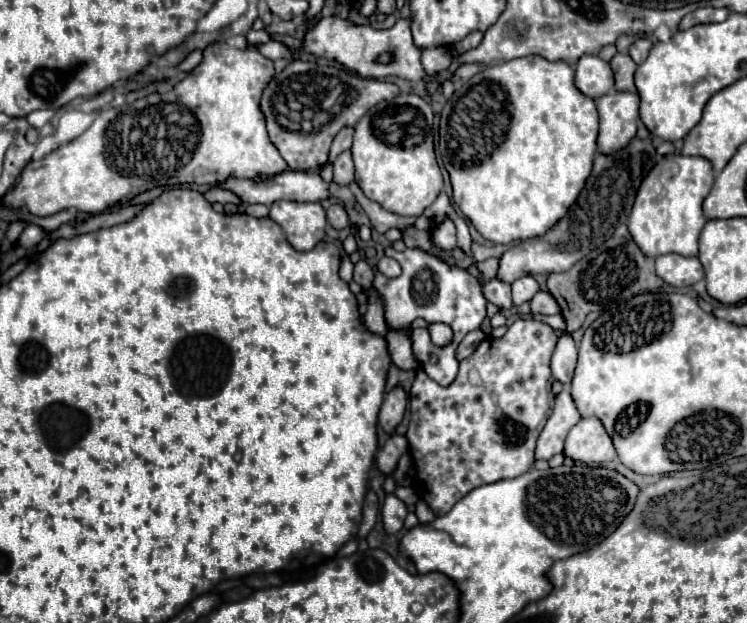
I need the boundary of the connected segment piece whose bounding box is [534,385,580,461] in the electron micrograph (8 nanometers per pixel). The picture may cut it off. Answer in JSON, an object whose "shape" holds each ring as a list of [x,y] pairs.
{"shape":[[[568,385],[564,387],[562,393],[556,395],[556,403],[552,409],[550,419],[546,421],[538,443],[536,443],[536,451],[534,451],[534,459],[550,459],[556,453],[562,453],[562,445],[564,439],[568,435],[568,431],[580,421],[580,415],[576,411],[576,405],[572,401],[572,395],[568,391]]]}

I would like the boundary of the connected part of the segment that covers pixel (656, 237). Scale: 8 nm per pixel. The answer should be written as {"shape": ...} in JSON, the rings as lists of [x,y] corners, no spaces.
{"shape":[[[666,155],[656,163],[656,169],[644,177],[636,201],[628,217],[628,231],[642,253],[660,257],[666,253],[680,253],[684,257],[698,255],[698,235],[706,225],[702,201],[714,183],[712,165],[704,157]]]}

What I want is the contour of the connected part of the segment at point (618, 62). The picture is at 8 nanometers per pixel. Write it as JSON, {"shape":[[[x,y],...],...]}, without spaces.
{"shape":[[[616,53],[614,59],[610,61],[610,67],[614,71],[614,89],[616,91],[628,91],[634,93],[634,71],[636,71],[636,63],[630,59],[630,55],[622,55]]]}

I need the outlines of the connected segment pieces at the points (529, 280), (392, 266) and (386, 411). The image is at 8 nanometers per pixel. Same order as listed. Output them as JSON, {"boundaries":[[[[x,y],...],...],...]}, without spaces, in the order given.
{"boundaries":[[[[526,275],[526,277],[520,277],[512,283],[512,299],[514,299],[514,305],[522,305],[524,301],[530,301],[538,291],[538,283],[534,281],[534,277]]],[[[380,257],[380,261],[378,261],[376,267],[386,277],[398,277],[400,275],[400,265],[394,259],[390,259],[390,257]]],[[[396,387],[392,389],[382,407],[380,407],[380,413],[378,413],[378,425],[386,431],[386,433],[394,433],[394,429],[398,427],[398,423],[402,421],[404,413],[406,413],[406,405],[408,405],[408,399],[406,399],[406,393]]]]}

